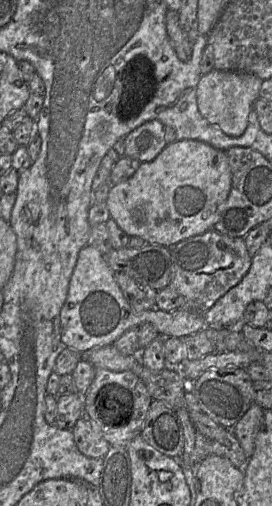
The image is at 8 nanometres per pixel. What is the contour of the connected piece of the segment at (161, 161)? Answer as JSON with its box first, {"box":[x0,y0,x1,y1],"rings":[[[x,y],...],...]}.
{"box":[106,139,232,247],"rings":[[[193,139],[176,140],[171,144],[167,144],[164,149],[151,162],[141,163],[135,173],[125,181],[122,181],[109,190],[106,199],[106,206],[109,211],[109,219],[113,219],[118,227],[129,237],[140,237],[149,244],[162,245],[170,247],[182,240],[202,234],[207,230],[213,229],[222,212],[222,205],[226,202],[232,186],[232,174],[229,166],[228,157],[225,151],[216,149],[209,144]]]}

